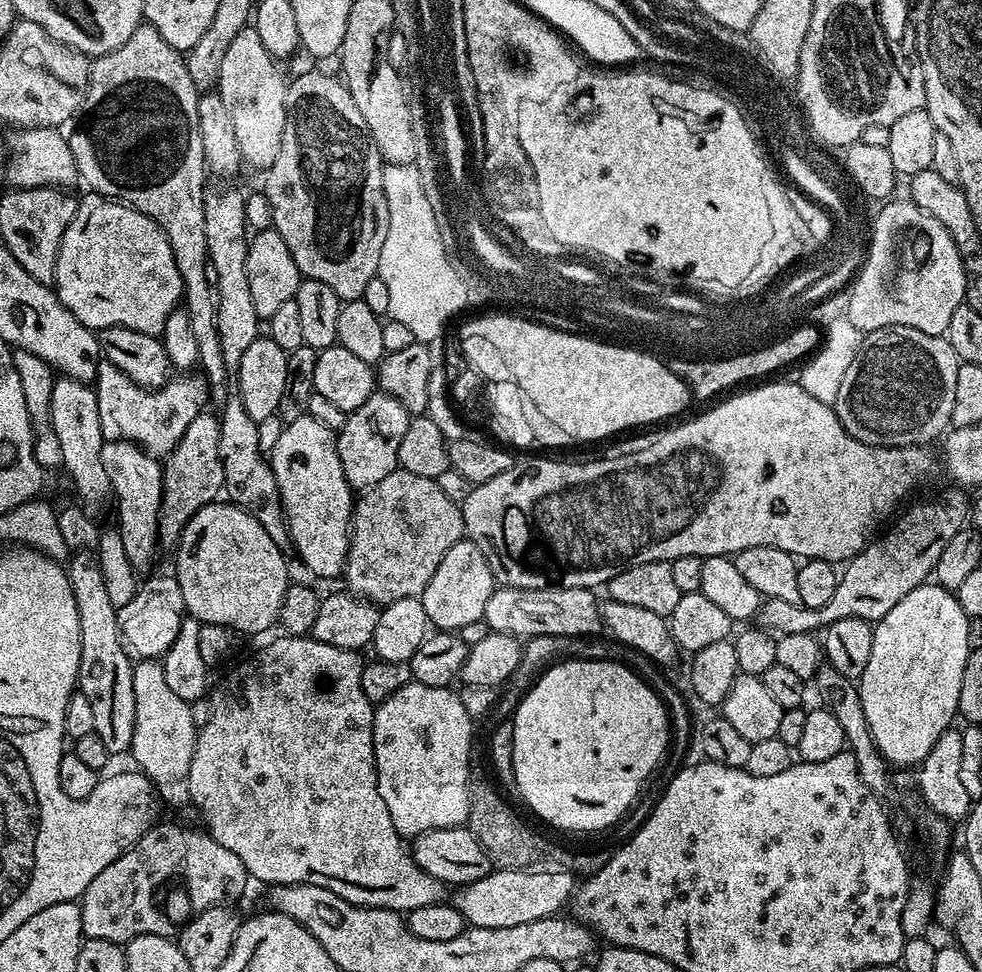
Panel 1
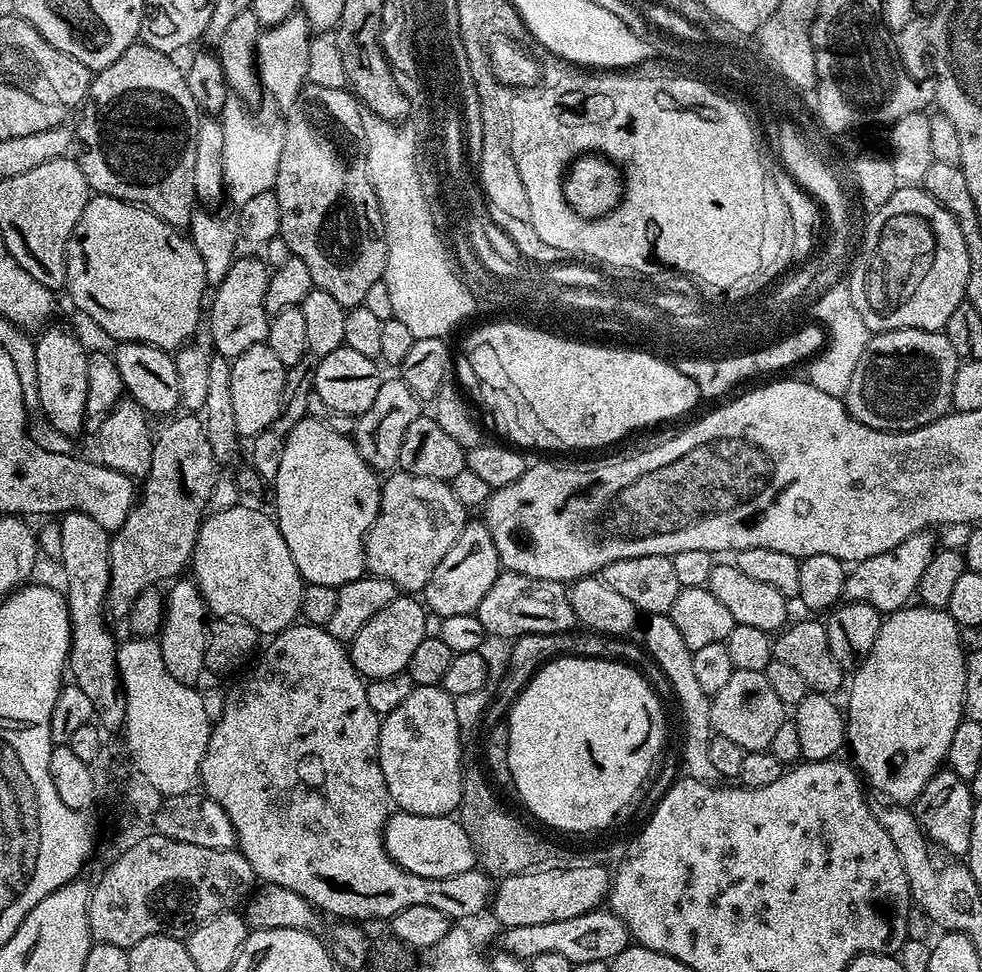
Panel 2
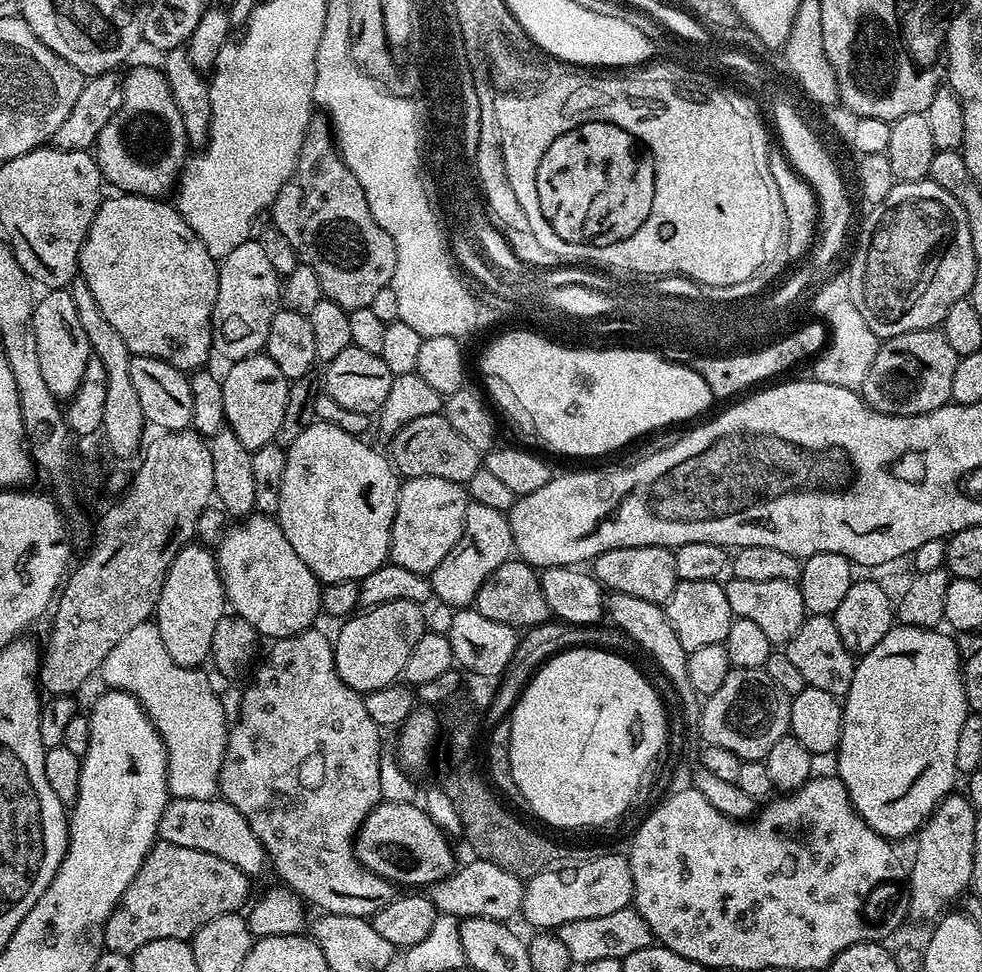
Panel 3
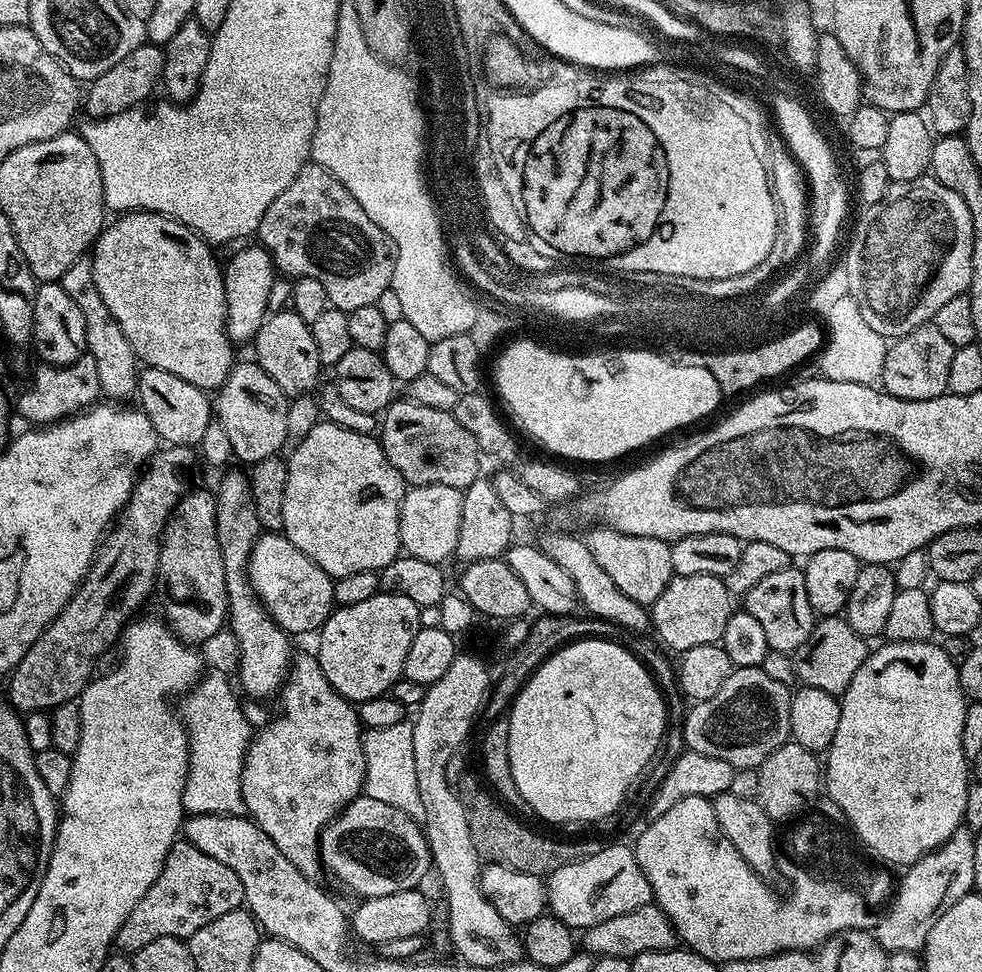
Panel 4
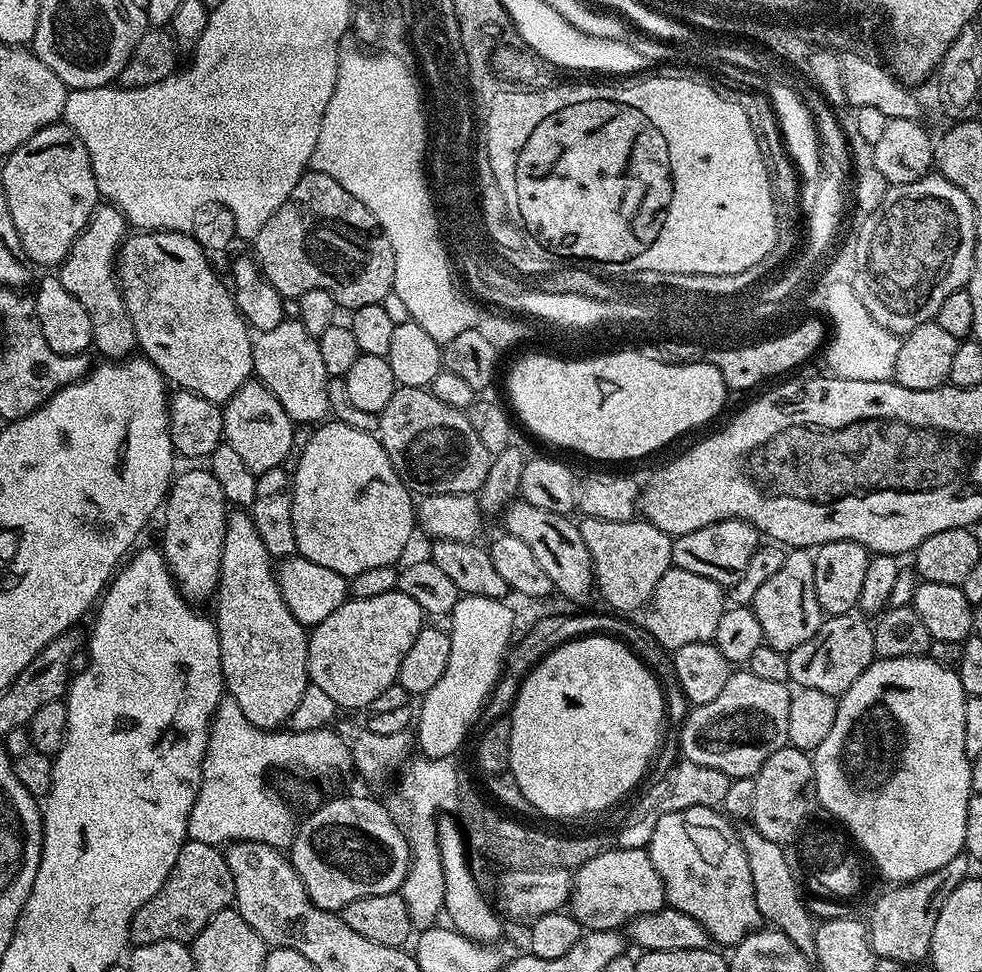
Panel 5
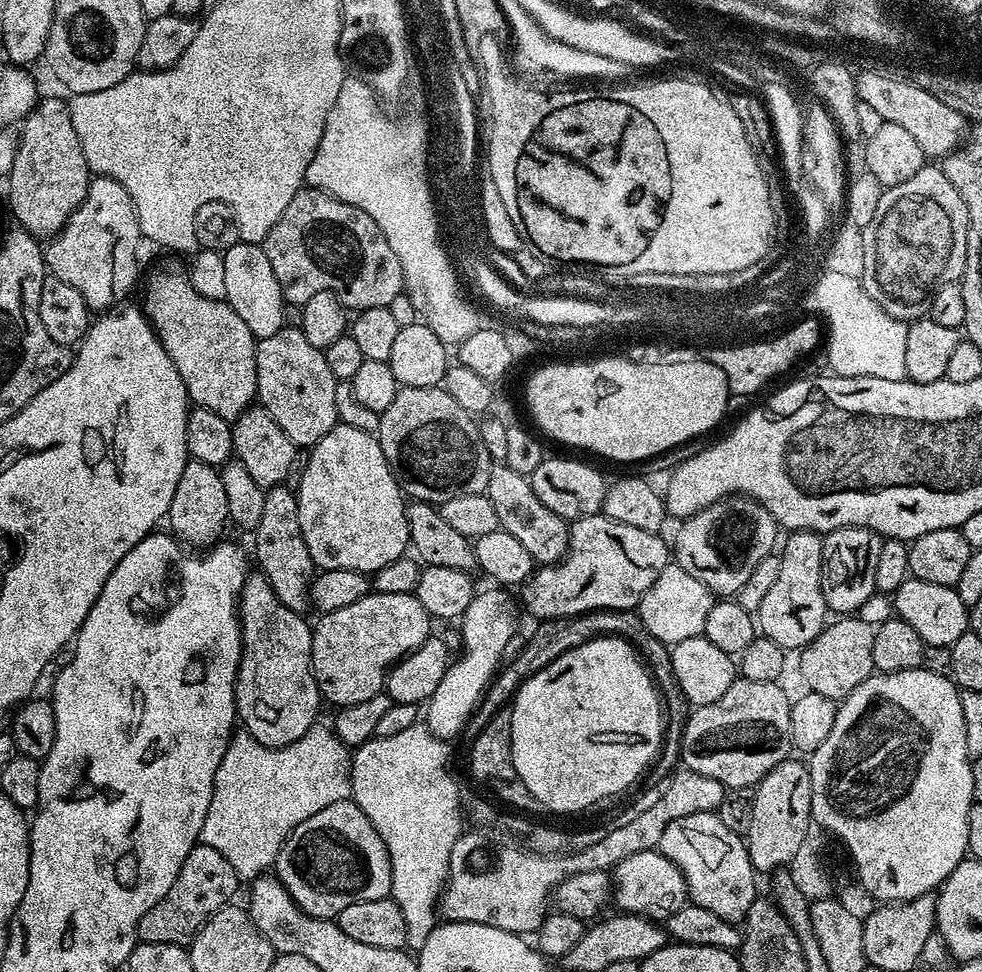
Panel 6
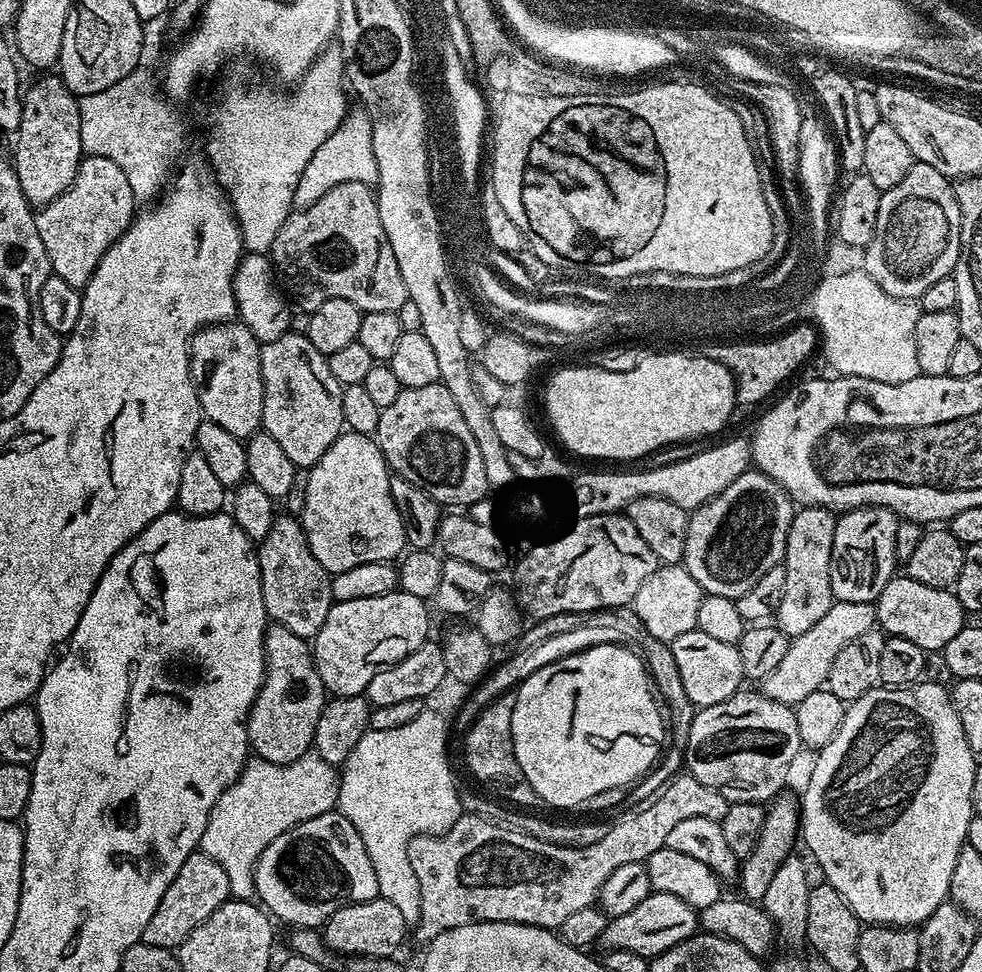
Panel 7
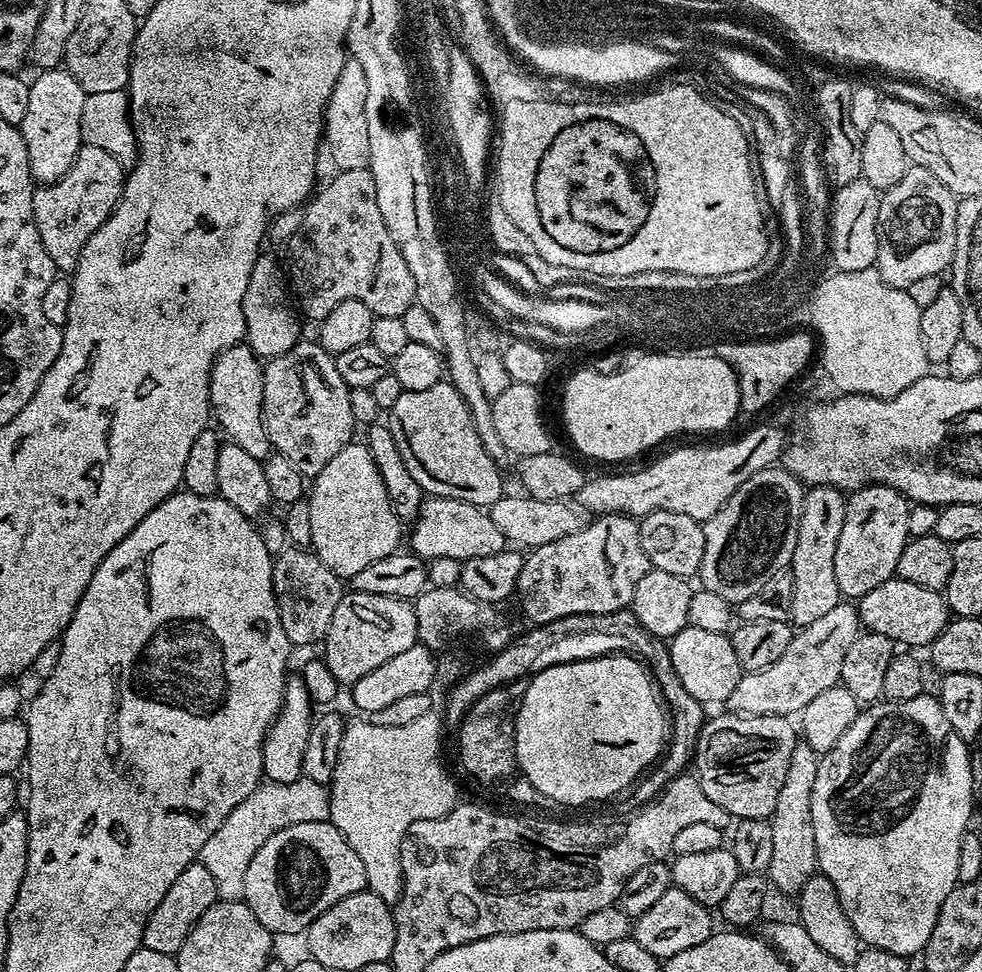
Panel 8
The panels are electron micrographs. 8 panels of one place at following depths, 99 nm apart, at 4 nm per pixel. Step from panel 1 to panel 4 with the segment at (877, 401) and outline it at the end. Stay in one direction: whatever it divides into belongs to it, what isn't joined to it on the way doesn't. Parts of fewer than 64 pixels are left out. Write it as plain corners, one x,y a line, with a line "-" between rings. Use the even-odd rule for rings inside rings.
929,322
913,332
893,339
888,344
888,353
882,366
879,383
883,391
889,392
894,398
903,400
929,400
938,398
948,392
950,382
950,362
956,349
946,337
940,333
935,323

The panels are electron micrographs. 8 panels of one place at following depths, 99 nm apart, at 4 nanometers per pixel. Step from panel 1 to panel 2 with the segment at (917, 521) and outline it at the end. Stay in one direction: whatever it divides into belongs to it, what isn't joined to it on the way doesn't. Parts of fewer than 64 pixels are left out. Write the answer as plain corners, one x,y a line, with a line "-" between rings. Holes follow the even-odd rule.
931,531
915,532
910,534
910,538
898,542
894,550
886,550
874,558
859,561
853,567
856,569
848,572
843,599
848,602
866,602
882,614
900,611
911,601
908,599
916,596
922,573
926,566
930,566
930,558
938,550
937,544
937,537

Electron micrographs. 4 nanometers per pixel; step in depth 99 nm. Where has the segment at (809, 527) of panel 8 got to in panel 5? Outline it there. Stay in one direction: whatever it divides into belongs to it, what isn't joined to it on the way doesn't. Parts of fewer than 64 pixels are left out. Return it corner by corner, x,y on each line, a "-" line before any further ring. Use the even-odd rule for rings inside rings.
794,548
785,555
782,567
754,594
752,613
762,626
764,643
774,650
790,653
806,638
814,638
820,629
822,613
818,606
818,594
814,594
814,555
807,548

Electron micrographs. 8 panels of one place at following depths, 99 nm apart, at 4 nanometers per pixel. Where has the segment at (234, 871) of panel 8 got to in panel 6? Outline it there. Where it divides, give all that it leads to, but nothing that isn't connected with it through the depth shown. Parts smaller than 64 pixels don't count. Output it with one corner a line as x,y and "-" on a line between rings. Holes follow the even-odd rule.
313,726
305,736
285,748
262,746
249,732
240,730
228,743
226,754
214,774
214,786
210,798
210,810
206,810
206,822
202,822
199,843
210,846
234,866
241,881
251,882
267,873
275,865
278,850
295,828
306,818
334,806
334,802
349,799
352,794
352,758
349,745
336,737
331,727

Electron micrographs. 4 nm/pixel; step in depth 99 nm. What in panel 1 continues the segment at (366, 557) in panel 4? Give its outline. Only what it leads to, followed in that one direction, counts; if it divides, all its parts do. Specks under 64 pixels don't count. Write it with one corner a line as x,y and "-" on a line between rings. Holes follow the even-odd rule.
307,415
298,418
294,422
285,424
282,434
278,437
278,442
270,451
270,463
274,470
274,478
278,482
278,490
280,491
280,502
284,505
284,518
288,522
288,539
291,547
296,547
296,552
300,555
300,560
313,572
316,576
328,580
331,576
339,577
344,570
344,559
348,557
348,541
352,530
352,513
354,511
354,490
346,482
346,474
342,474
342,462
338,458
338,450
336,449
336,432
331,428
322,426
322,422
318,422
313,416

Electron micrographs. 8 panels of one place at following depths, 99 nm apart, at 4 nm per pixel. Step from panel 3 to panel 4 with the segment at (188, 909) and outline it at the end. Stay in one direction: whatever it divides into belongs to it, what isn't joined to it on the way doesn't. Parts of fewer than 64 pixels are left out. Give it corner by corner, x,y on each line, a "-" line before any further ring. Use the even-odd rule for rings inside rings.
177,839
170,854
166,854
166,862
158,878
154,878
154,886
142,894
134,910
130,910
126,922
122,922
115,947
121,953
134,954
142,950
142,946
158,942
158,938
173,936
187,941
194,930
202,930
206,922
214,922
214,918
222,918
222,914
230,914
230,910
243,904
242,882
238,882
238,874
234,874
230,866
210,858
210,854
202,854
202,850
189,840

